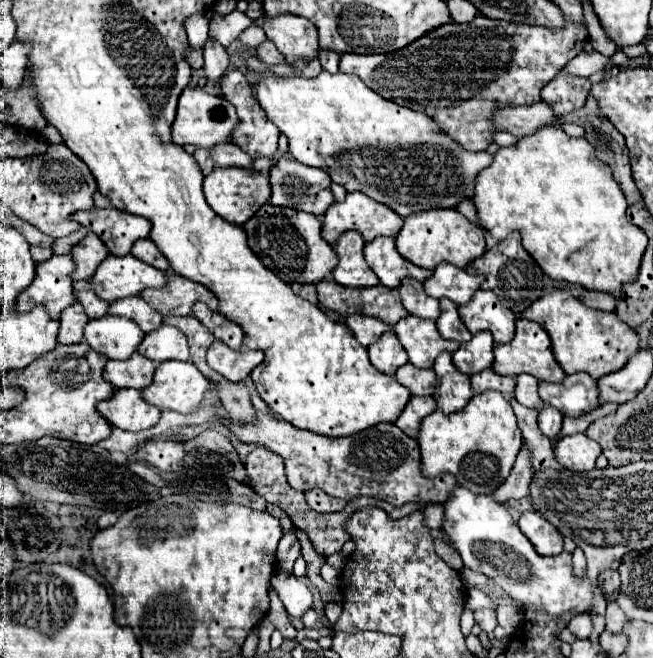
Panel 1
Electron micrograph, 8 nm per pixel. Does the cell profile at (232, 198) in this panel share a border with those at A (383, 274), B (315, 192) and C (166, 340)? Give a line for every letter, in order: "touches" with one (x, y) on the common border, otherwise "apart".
A: apart
B: touches (269, 186)
C: apart

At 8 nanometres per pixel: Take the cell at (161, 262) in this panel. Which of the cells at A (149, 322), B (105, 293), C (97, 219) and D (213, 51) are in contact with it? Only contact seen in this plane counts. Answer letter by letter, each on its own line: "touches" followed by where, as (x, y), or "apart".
A: apart
B: touches (149, 264)
C: touches (136, 242)
D: apart

